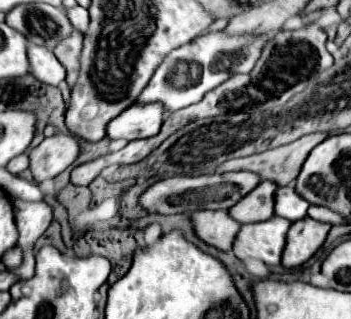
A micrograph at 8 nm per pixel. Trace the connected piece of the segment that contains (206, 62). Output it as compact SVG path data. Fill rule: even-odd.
M217 31L201 39L195 39L179 49L173 49L155 69L151 81L147 83L147 87L137 97L135 103L143 103L143 105L163 103L167 107L167 113L189 107L197 103L207 91L211 91L213 87L223 83L227 77L231 77L233 73L249 73L255 67L261 55L261 47L265 43L267 43L267 37L263 35L261 37L253 37L253 35L227 37L223 31ZM243 53L247 53L247 61L243 59Z

